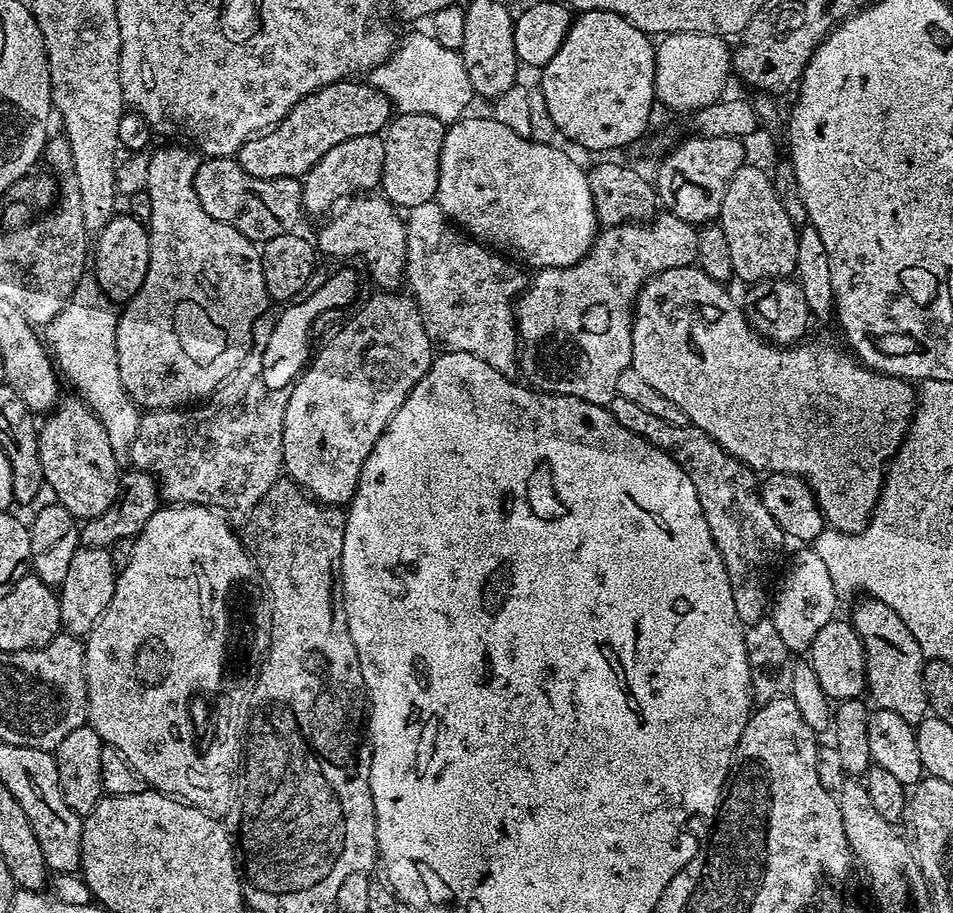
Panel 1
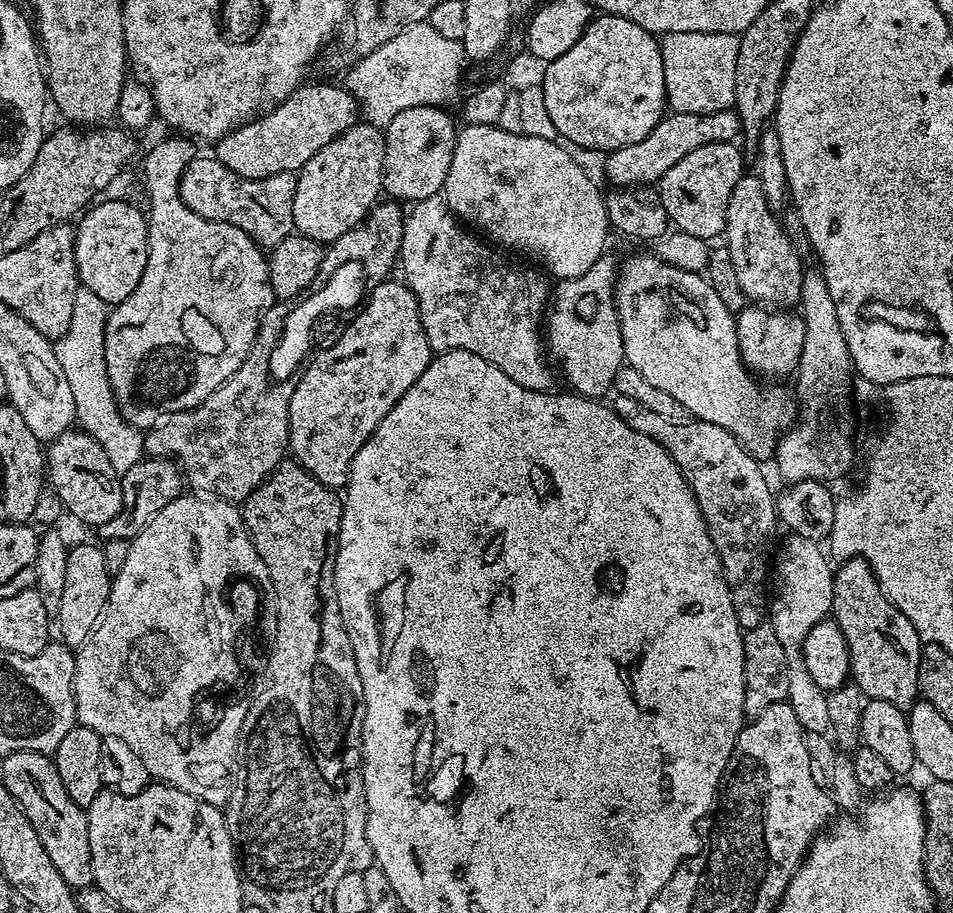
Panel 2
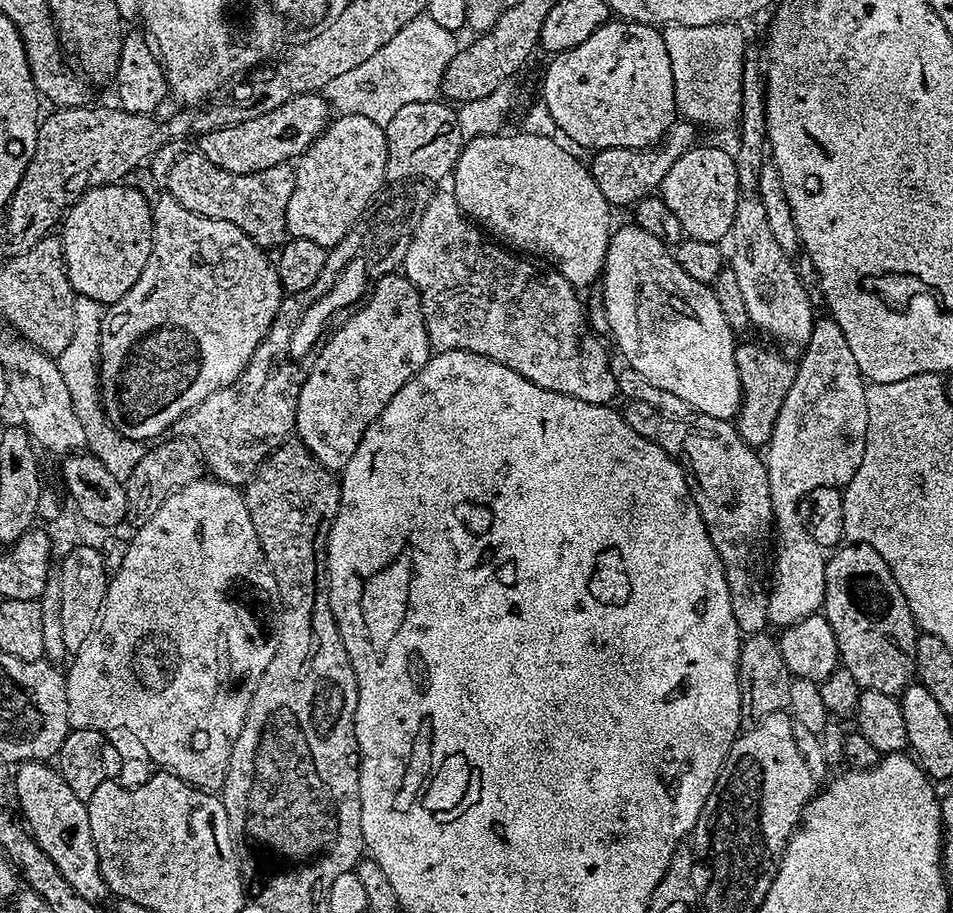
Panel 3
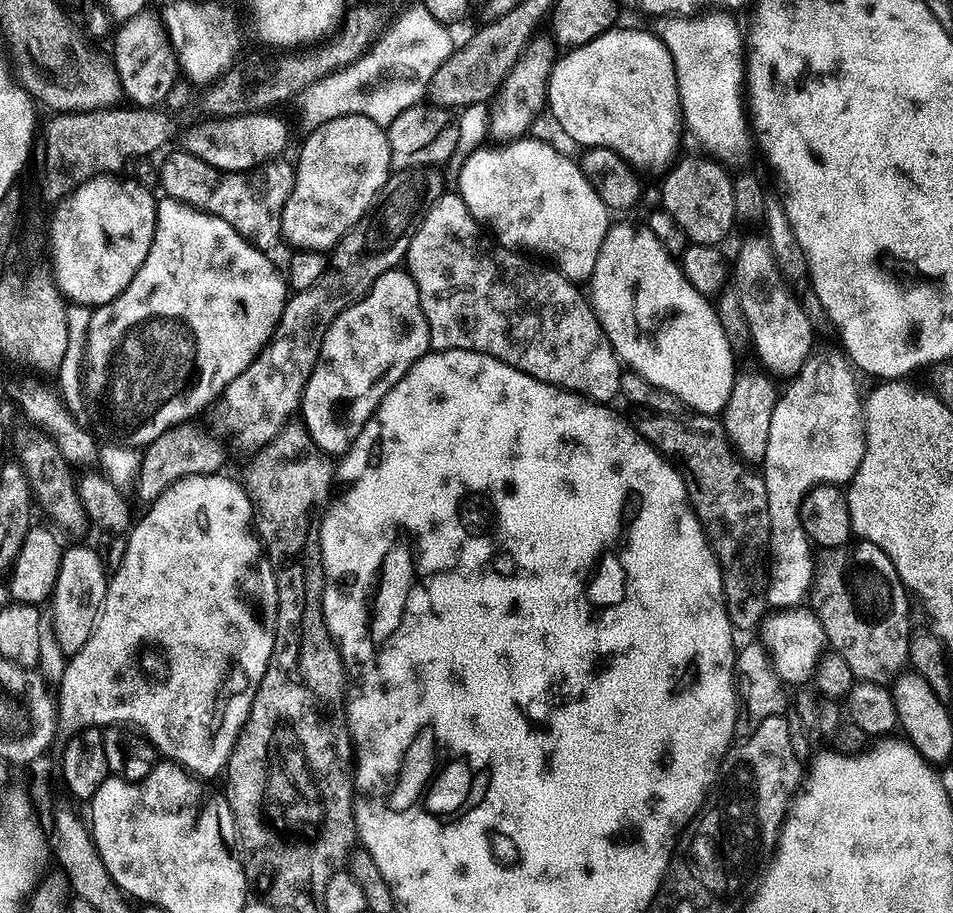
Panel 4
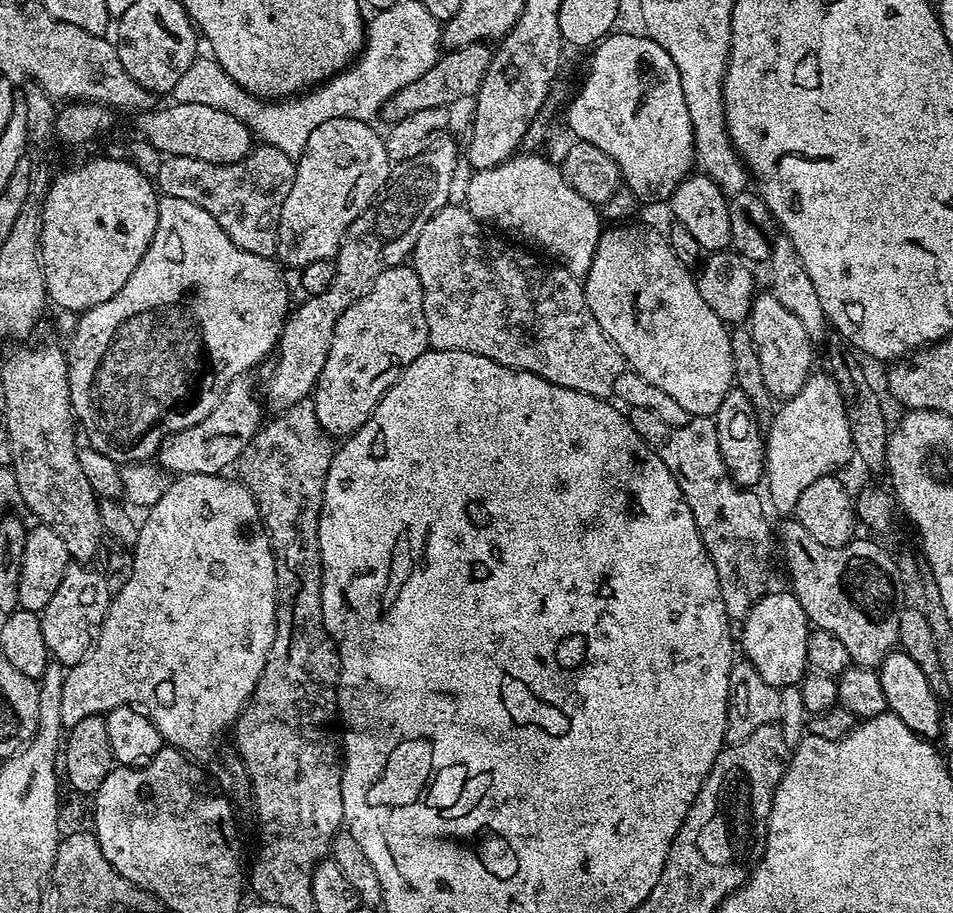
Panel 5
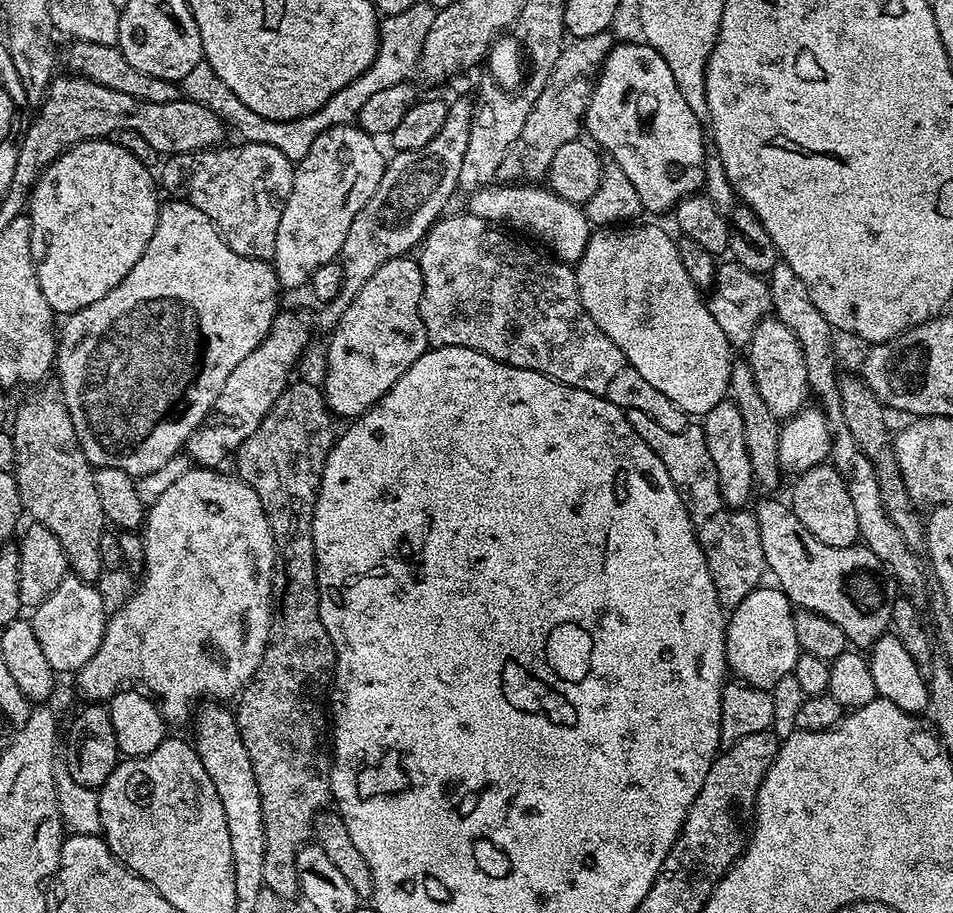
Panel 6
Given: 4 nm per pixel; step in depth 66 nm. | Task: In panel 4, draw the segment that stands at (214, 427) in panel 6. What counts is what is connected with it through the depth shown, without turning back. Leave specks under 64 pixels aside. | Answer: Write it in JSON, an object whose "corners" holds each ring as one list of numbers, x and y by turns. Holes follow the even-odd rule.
{"corners":[[195,423,179,424,170,430,163,432,154,442,150,442,148,447,143,449,141,455,141,468,138,481,138,496,144,502,157,500,160,495,168,489,174,482,178,482,187,476,211,476,219,473,224,464,224,448,207,432,204,428,195,428]]}

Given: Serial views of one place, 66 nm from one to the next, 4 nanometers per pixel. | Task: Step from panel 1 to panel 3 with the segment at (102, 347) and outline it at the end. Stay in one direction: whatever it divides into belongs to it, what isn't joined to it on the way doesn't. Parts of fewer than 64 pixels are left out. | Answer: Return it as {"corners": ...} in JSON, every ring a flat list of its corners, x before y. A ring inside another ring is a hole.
{"corners":[[77,297,74,306,73,337,56,361,70,392,71,402,74,403,75,414,78,415,82,430,85,431,87,449,98,457,114,478,127,483,130,474,145,456,147,447,143,441,126,438,117,427,112,427,100,404,99,347,100,319,103,313,103,307,96,300]]}

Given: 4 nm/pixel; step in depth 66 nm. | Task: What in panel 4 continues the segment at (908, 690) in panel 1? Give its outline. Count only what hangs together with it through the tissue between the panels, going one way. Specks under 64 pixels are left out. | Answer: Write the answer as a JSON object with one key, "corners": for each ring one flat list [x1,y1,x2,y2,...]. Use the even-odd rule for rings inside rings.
{"corners":[[857,539,842,548,823,549,815,557,810,589,810,607,815,612,824,631,824,639,831,651,846,658,853,677,857,681,865,680,875,684,887,685,905,669,908,664,908,596,894,562,878,546,868,540]]}

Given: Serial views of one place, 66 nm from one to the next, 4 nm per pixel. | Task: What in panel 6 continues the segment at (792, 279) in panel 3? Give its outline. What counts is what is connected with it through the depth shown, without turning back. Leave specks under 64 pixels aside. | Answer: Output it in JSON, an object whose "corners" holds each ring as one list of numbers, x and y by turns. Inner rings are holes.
{"corners":[[766,318,756,327,752,342,746,348,746,359,754,370,758,394,762,394,762,402,766,402,767,409,777,421,788,420,809,403,806,358,802,358,802,346,798,346,798,338,794,338,791,328,787,328,781,320]]}

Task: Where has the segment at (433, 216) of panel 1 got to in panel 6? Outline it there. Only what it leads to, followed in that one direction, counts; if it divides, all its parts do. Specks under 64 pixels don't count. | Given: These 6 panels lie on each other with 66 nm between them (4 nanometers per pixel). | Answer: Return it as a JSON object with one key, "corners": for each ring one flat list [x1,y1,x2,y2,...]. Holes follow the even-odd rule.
{"corners":[[471,214,463,215,445,215,437,220,418,248,418,263,424,279,420,313,429,345,473,348,503,364,540,372,595,396,604,395,614,374,626,367,626,361,622,350,618,350,618,346,598,330,594,318,586,314,578,294,575,271,561,259,548,254,543,256,538,249,495,232,497,229,486,220]]}

